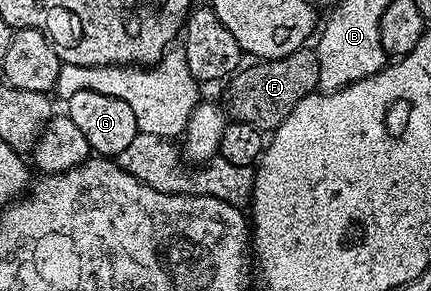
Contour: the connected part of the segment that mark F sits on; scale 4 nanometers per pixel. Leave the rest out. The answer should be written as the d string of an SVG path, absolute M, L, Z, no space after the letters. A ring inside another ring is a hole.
M307 49L294 51L280 59L264 59L252 64L252 67L244 66L226 80L227 92L222 99L225 114L228 120L253 125L261 132L270 133L281 125L296 104L302 103L306 95L318 88L319 67L315 64L314 54Z

